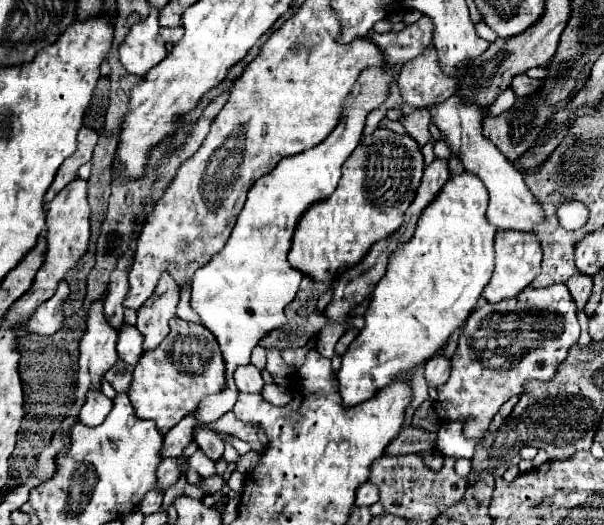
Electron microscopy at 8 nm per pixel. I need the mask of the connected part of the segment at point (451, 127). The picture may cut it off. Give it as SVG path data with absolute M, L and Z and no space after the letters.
M460 88L440 104L432 104L426 108L432 116L434 126L442 132L442 140L450 146L452 154L456 154L464 168L472 174L476 174L490 194L488 204L488 222L498 230L518 230L518 232L534 232L534 228L542 222L546 222L542 206L538 200L534 200L532 192L524 184L522 172L514 168L514 164L502 156L502 152L482 134L482 106L474 104L470 98L462 98Z

